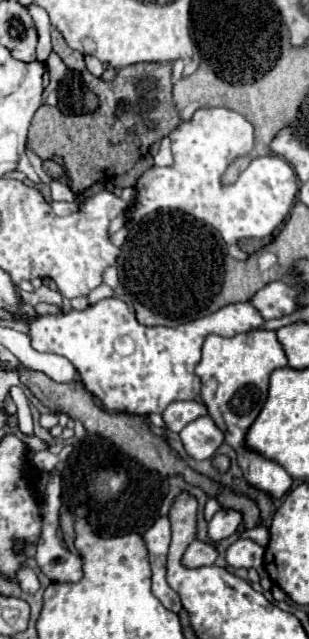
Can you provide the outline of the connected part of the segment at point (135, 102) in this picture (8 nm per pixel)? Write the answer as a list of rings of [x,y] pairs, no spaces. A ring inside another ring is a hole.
[[[52,31],[52,49],[72,71],[78,71],[84,83],[100,99],[100,109],[92,115],[70,117],[58,121],[58,115],[44,115],[44,107],[36,111],[40,119],[32,121],[28,143],[42,159],[62,157],[66,171],[72,179],[70,187],[76,195],[98,181],[106,181],[118,173],[132,169],[134,161],[148,153],[148,149],[166,137],[178,123],[176,105],[172,99],[172,63],[136,63],[118,71],[114,81],[102,81],[94,77],[82,61],[82,53],[66,45],[62,35]],[[136,151],[140,155],[136,155]]]

